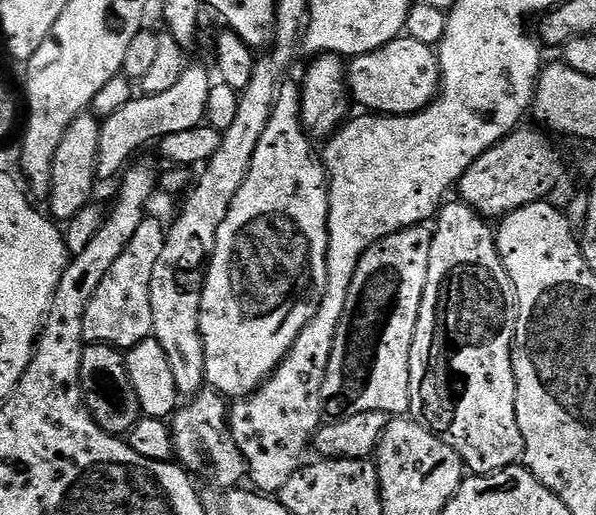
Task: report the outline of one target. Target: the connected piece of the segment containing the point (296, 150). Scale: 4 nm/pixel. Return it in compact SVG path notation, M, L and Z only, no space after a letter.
M280 81L275 91L275 107L271 109L265 130L261 132L261 140L257 140L257 148L253 152L253 160L249 164L249 172L237 192L233 196L233 204L221 224L217 228L215 247L211 250L211 256L203 279L203 295L199 308L199 332L203 345L205 358L205 382L210 389L216 390L228 400L238 400L247 397L248 394L266 382L273 370L282 363L283 357L291 351L297 336L309 324L309 320L315 315L316 303L311 303L311 253L322 255L327 249L327 213L329 212L329 200L327 199L327 175L323 169L323 163L318 157L311 155L312 143L300 122L300 87L294 82Z

